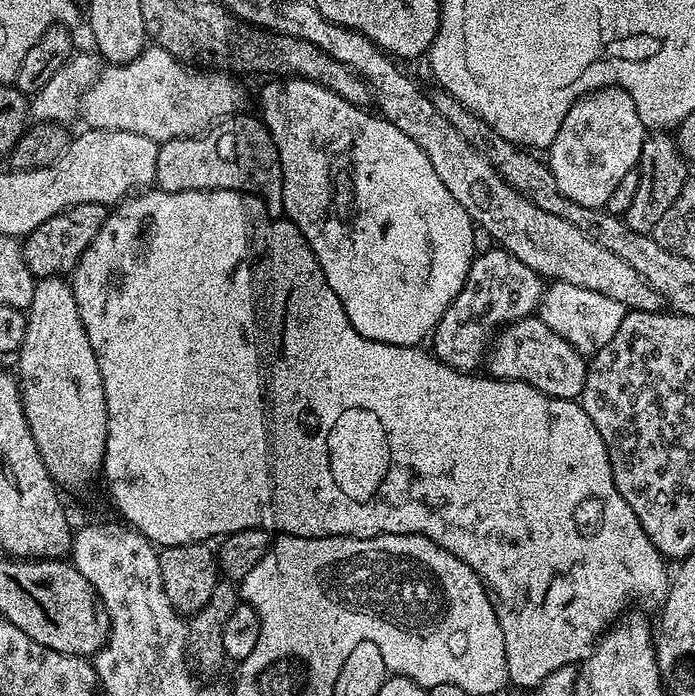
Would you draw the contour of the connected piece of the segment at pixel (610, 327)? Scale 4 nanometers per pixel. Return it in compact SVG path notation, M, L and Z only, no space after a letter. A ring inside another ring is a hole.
M557 280L549 283L540 299L538 315L554 334L562 334L570 346L585 354L595 354L618 334L618 326L622 326L625 314L622 302L614 302L614 298L606 298L606 294L598 294L598 290L582 290L582 286L570 286L570 282Z

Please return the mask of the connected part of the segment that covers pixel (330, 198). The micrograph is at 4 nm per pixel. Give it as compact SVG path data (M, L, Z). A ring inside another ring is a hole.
M272 78L269 84L260 92L260 112L264 124L268 127L268 133L274 138L274 146L278 146L280 165L282 166L282 178L284 179L284 216L291 220L302 238L310 246L318 266L322 266L322 274L326 274L326 282L330 282L330 290L338 294L338 302L342 302L342 310L346 310L346 318L350 318L350 326L362 334L362 338L370 338L374 342L382 342L390 346L410 346L415 348L423 345L436 331L436 324L446 314L446 310L458 298L463 290L468 277L468 271L474 257L477 255L476 236L477 229L472 219L466 214L458 202L454 202L454 194L446 190L442 178L438 178L430 158L418 147L414 138L406 138L398 126L385 120L379 114L373 114L368 108L359 108L346 98L334 94L329 88L323 88L309 80L299 78Z

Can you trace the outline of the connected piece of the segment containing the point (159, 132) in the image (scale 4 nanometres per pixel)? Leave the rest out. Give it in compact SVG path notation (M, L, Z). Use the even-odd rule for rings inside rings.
M155 46L145 47L140 56L128 64L105 67L80 97L79 119L84 119L88 128L126 130L130 134L142 134L151 140L163 142L200 136L212 125L245 111L244 88L235 80L235 75L223 76L220 72L212 72L209 76L199 76L196 72L188 73L183 67L185 65L177 57L171 56L166 49Z

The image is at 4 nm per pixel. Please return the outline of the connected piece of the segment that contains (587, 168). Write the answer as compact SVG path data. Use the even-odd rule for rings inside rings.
M613 86L581 96L574 102L574 106L570 106L546 160L558 182L558 190L562 190L566 198L578 202L578 206L604 208L610 194L618 190L618 182L622 182L622 178L626 178L626 174L633 172L639 165L646 129L642 118L638 118L636 102L637 100L630 98L626 89Z

